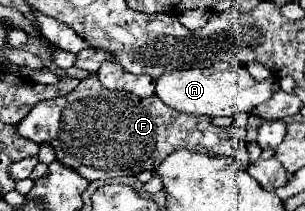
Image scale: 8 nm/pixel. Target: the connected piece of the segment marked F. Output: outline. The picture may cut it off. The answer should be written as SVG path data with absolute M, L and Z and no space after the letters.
M86 77L78 83L74 91L70 91L64 97L56 97L50 101L38 103L30 115L23 119L17 126L18 135L24 139L30 139L34 143L48 143L56 151L56 159L80 173L88 181L96 179L116 179L126 175L138 175L146 169L156 169L170 153L178 149L198 151L204 155L222 155L232 157L240 167L248 167L250 155L246 149L246 129L238 127L216 127L210 123L210 117L206 115L188 115L180 113L168 105L164 105L156 95L142 99L126 91L110 91L102 87L98 77Z

